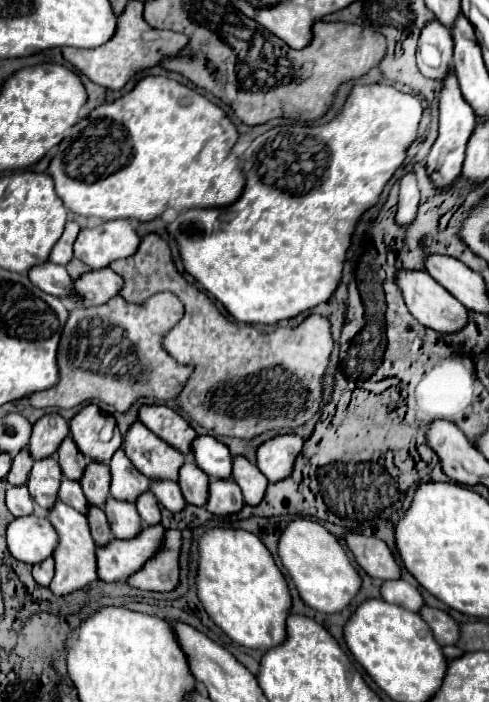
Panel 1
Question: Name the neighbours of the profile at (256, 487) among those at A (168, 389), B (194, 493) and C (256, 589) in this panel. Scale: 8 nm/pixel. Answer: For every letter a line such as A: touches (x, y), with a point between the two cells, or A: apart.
A: apart
B: apart
C: apart

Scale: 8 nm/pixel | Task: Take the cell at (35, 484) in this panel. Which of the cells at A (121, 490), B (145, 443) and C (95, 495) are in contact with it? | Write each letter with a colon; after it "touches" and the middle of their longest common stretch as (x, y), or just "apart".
A: apart
B: apart
C: apart

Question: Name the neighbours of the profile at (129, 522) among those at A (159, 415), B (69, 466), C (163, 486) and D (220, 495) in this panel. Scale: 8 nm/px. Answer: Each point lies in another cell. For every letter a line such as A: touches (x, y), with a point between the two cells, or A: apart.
A: apart
B: apart
C: apart
D: apart

